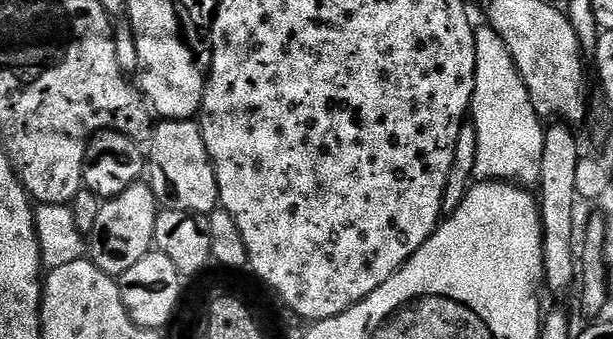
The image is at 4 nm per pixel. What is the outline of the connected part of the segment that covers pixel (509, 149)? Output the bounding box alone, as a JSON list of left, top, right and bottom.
[471,29,546,187]

